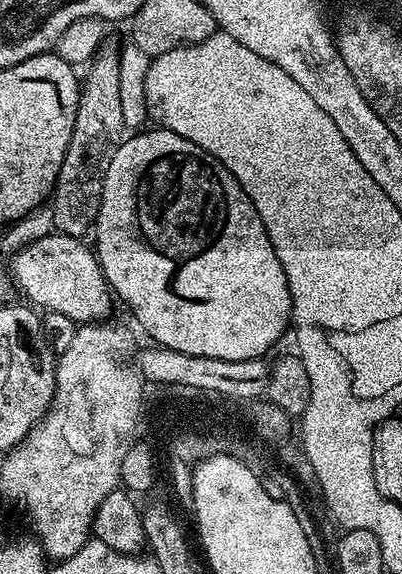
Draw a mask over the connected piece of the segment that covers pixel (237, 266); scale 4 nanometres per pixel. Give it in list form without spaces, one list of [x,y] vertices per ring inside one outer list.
[[[150,129],[131,133],[122,141],[120,148],[116,148],[116,156],[112,156],[112,164],[108,164],[108,172],[104,176],[102,203],[92,234],[93,237],[98,237],[98,262],[110,290],[119,303],[122,301],[134,313],[135,320],[142,325],[142,330],[150,337],[151,343],[167,346],[170,350],[184,352],[188,356],[208,356],[216,360],[252,360],[269,355],[269,350],[281,340],[282,333],[285,330],[287,333],[291,325],[290,293],[284,268],[280,268],[280,260],[276,260],[276,248],[272,248],[272,240],[268,240],[268,232],[252,200],[230,175],[228,168],[220,165],[208,152],[204,152],[204,148],[192,144],[192,140],[184,140],[184,136],[176,136],[176,132],[171,130]]]

